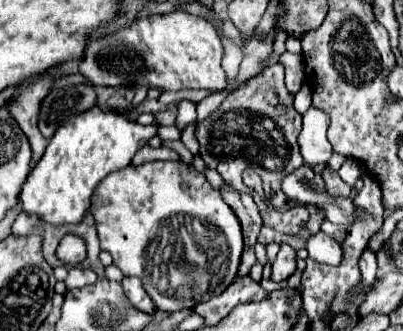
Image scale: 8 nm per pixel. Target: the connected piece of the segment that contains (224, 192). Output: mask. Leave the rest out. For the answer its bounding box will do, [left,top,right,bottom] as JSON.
[221,184,261,276]

